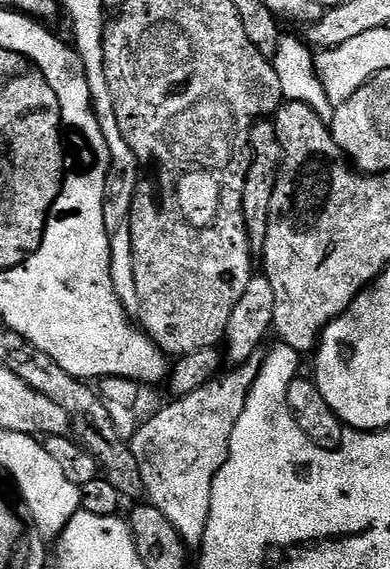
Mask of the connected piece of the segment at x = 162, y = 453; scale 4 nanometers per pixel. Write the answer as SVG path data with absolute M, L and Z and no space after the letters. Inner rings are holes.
M252 356L243 365L231 368L231 373L223 372L204 387L179 396L171 405L152 414L142 426L137 426L134 437L129 440L131 451L140 467L149 504L163 513L190 551L201 550L204 531L208 527L208 515L212 511L212 483L228 459L232 431L244 411L244 403L252 391L252 383L256 383L262 363L261 356Z

